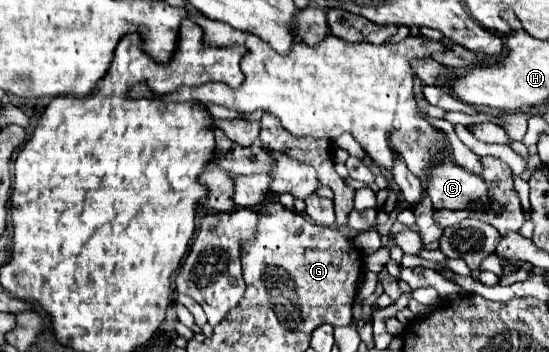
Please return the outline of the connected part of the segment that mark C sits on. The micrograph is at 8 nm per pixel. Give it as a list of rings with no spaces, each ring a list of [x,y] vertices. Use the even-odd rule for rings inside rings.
[[[442,160],[432,168],[430,180],[426,182],[426,194],[432,198],[436,210],[480,210],[482,214],[486,214],[486,208],[490,206],[488,186],[482,176],[460,168],[452,160]]]

